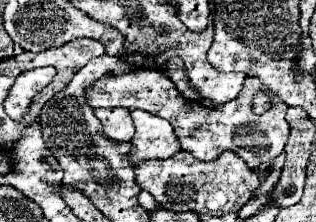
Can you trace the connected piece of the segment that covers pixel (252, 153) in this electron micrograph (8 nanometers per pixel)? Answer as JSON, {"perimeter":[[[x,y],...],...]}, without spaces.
{"perimeter":[[[136,68],[134,72],[124,76],[98,78],[86,90],[86,100],[92,108],[116,108],[116,106],[128,110],[138,108],[168,120],[174,126],[174,132],[180,140],[180,148],[190,152],[194,158],[202,162],[216,160],[222,152],[232,150],[246,162],[246,166],[250,166],[250,170],[258,170],[264,162],[270,162],[278,154],[282,154],[290,132],[288,122],[284,118],[288,106],[278,96],[272,96],[274,104],[266,114],[256,116],[252,112],[252,96],[258,90],[262,90],[262,82],[254,76],[246,76],[244,88],[236,100],[208,108],[196,100],[186,100],[184,96],[180,96],[180,92],[162,72],[150,68]]]}

